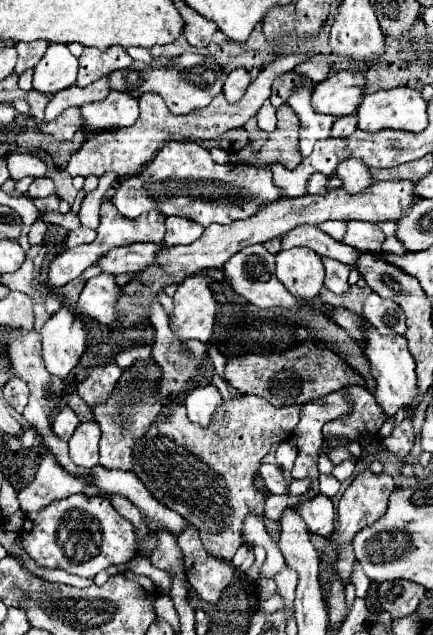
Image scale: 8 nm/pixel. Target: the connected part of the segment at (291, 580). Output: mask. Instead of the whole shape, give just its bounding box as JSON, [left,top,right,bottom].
[275,568,297,608]

